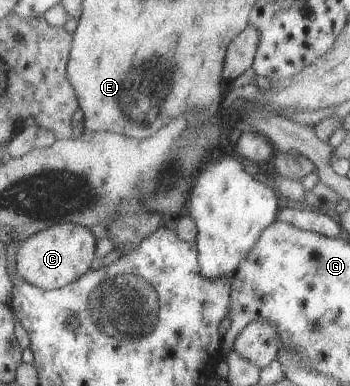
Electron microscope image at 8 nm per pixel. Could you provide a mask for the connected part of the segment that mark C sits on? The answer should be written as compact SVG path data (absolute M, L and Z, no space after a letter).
M61 223L36 232L31 238L21 242L16 251L17 274L33 286L51 290L64 287L75 282L90 270L95 260L95 248L98 238L89 228L73 224Z

